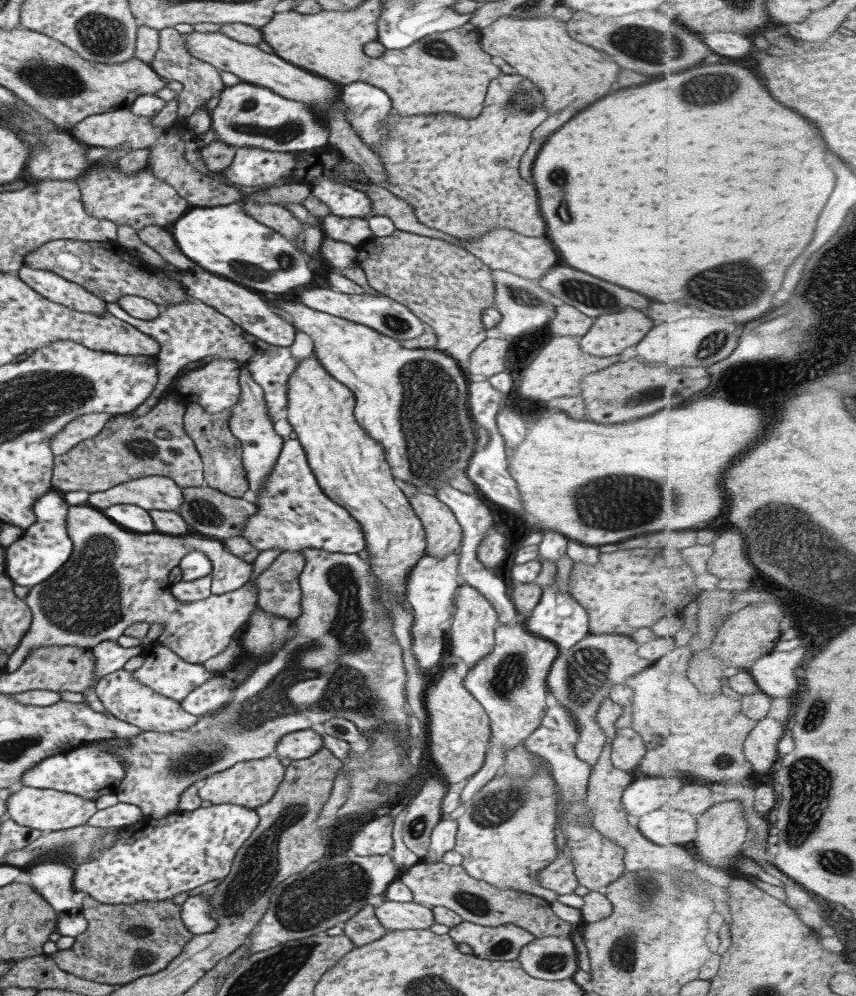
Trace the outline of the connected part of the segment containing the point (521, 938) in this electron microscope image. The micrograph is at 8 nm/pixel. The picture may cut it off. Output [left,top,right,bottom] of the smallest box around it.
[447,920,534,961]

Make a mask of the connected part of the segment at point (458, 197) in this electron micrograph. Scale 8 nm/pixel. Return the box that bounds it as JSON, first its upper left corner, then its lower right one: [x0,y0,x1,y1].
[370,73,547,239]

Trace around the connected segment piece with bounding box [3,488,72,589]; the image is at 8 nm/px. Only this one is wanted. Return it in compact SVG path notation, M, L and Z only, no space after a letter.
M47 489L35 500L31 511L35 522L24 529L23 536L4 547L4 572L14 585L30 589L49 578L68 558L72 542L67 534L66 514L69 505L63 502L62 493Z

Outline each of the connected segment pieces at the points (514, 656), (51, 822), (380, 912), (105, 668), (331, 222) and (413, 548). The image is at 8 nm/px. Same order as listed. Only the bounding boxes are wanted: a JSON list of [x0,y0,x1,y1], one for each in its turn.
[[461,622,557,807],[6,786,97,832],[374,900,434,931],[90,640,142,678],[319,214,375,247],[286,350,425,602]]

